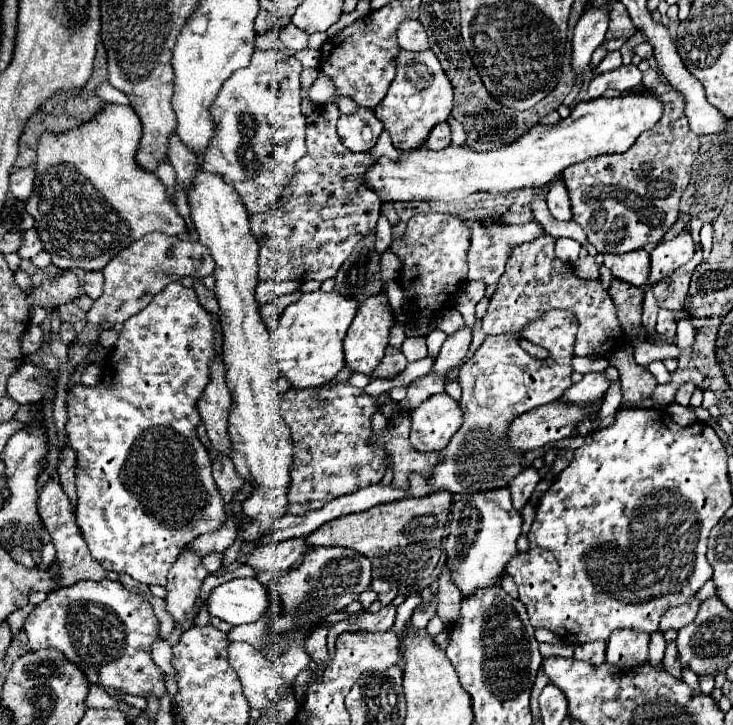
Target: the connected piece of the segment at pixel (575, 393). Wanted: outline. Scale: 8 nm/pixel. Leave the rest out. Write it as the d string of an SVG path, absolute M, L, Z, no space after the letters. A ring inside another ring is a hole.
M586 373L580 383L574 383L570 389L566 389L566 393L562 393L560 401L572 405L588 405L598 397L602 397L608 387L610 383L604 377L604 373Z

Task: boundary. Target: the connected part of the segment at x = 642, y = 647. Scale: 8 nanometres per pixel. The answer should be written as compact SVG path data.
M632 629L614 631L608 639L606 649L606 665L614 665L618 669L634 669L648 661L648 641L650 635Z

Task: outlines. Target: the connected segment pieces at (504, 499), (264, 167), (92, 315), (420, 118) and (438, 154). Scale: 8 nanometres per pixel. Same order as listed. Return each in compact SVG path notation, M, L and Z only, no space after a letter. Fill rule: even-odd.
M508 487L458 497L458 501L454 501L450 535L446 537L444 549L452 579L460 587L462 595L470 595L476 587L488 587L500 579L506 563L518 553L516 539L520 537L520 527L522 519L512 507Z
M256 49L250 65L234 71L228 77L228 81L222 85L210 109L216 121L216 137L206 149L206 161L202 163L202 167L208 169L210 173L222 175L224 181L236 189L250 215L274 207L282 189L288 185L290 177L296 171L294 163L306 155L306 143L304 143L306 117L300 111L302 103L300 71L302 63L294 55L288 55L280 49L268 49L268 51Z
M150 233L130 247L122 249L104 269L104 295L96 299L94 307L86 313L88 323L124 323L138 311L142 311L154 295L158 295L170 281L180 281L182 275L206 277L214 271L214 259L210 251L198 241L182 241L178 237Z
M400 49L396 61L396 77L390 83L386 97L374 109L376 117L384 123L384 129L390 133L394 147L414 149L424 145L430 129L436 123L446 121L450 109L452 109L452 85L446 79L432 49L426 49L424 53L410 53L406 49Z
M630 93L612 99L594 99L578 103L570 117L556 125L536 125L512 145L492 151L470 151L464 147L446 147L430 151L426 147L404 153L398 161L378 157L366 171L366 183L382 201L460 201L476 191L508 193L514 189L540 187L558 177L566 167L604 153L624 153L636 137L652 129L662 117L662 101L656 93Z

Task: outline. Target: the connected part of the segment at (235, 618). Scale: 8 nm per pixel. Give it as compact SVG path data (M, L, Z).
M230 579L218 585L208 599L210 615L230 623L254 623L266 609L270 609L270 587L258 579Z

